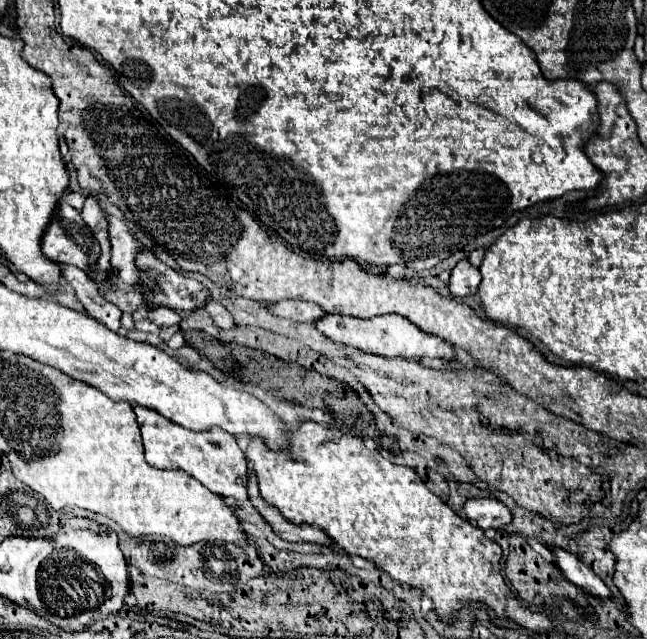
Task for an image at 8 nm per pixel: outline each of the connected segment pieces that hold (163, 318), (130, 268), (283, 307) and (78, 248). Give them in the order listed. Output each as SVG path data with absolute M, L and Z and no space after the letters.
M167 307L148 310L147 318L159 327L176 325L181 321L179 314Z
M108 215L108 239L112 245L114 275L120 277L128 285L136 285L140 281L140 277L138 277L138 269L134 265L134 257L142 245L132 237L126 223L112 215Z
M298 299L266 303L266 309L270 309L278 317L286 317L292 321L304 321L304 323L312 323L324 315L324 311L318 305L312 305L308 301L298 301Z
M60 201L40 239L40 249L56 263L70 263L88 271L86 265L96 263L100 245L94 245L94 237L80 213Z

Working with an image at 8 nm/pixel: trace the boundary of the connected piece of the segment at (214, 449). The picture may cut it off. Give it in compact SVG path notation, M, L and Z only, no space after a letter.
M136 407L134 409L138 417L138 425L142 431L146 461L156 469L180 469L198 479L204 487L210 491L232 497L238 501L246 501L246 471L248 461L240 447L236 445L234 435L226 433L224 429L210 429L210 431L190 431L174 421L168 421L166 417L160 417L160 413L152 413L152 409Z

